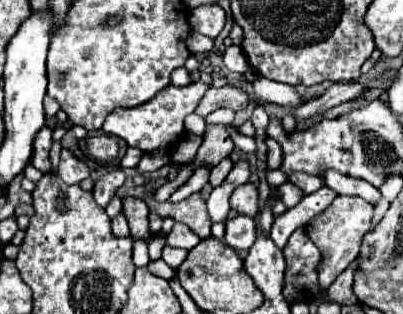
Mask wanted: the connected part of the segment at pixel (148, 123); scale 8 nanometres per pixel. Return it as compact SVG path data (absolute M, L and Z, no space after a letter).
M192 82L188 84L188 88L176 88L170 84L168 88L164 88L164 92L160 92L160 96L156 96L156 100L148 100L148 104L142 104L140 108L118 108L116 112L112 112L112 116L104 120L102 130L126 140L128 146L142 152L168 150L184 136L184 118L196 110L206 90L208 84L204 82Z

